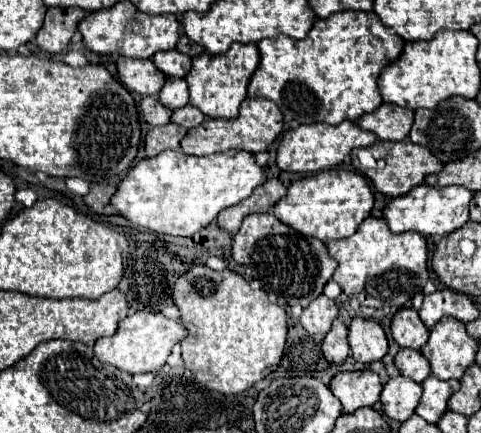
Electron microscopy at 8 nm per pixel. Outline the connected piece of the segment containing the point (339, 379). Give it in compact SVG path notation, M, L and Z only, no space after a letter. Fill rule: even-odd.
M342 371L332 377L330 391L342 403L342 413L354 413L360 407L372 407L380 399L380 377L370 371Z

